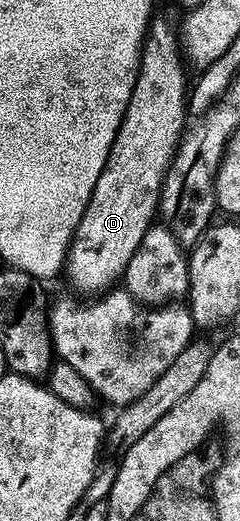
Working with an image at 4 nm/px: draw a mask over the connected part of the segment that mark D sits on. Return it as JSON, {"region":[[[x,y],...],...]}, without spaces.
{"region":[[[153,22],[140,53],[140,69],[136,72],[124,120],[110,153],[106,155],[104,172],[98,177],[98,185],[94,185],[86,213],[67,252],[66,276],[84,295],[107,292],[113,286],[111,283],[123,276],[130,265],[130,257],[134,257],[142,237],[146,237],[157,218],[164,174],[184,131],[186,87],[184,91],[183,66],[182,49],[174,27]]]}

